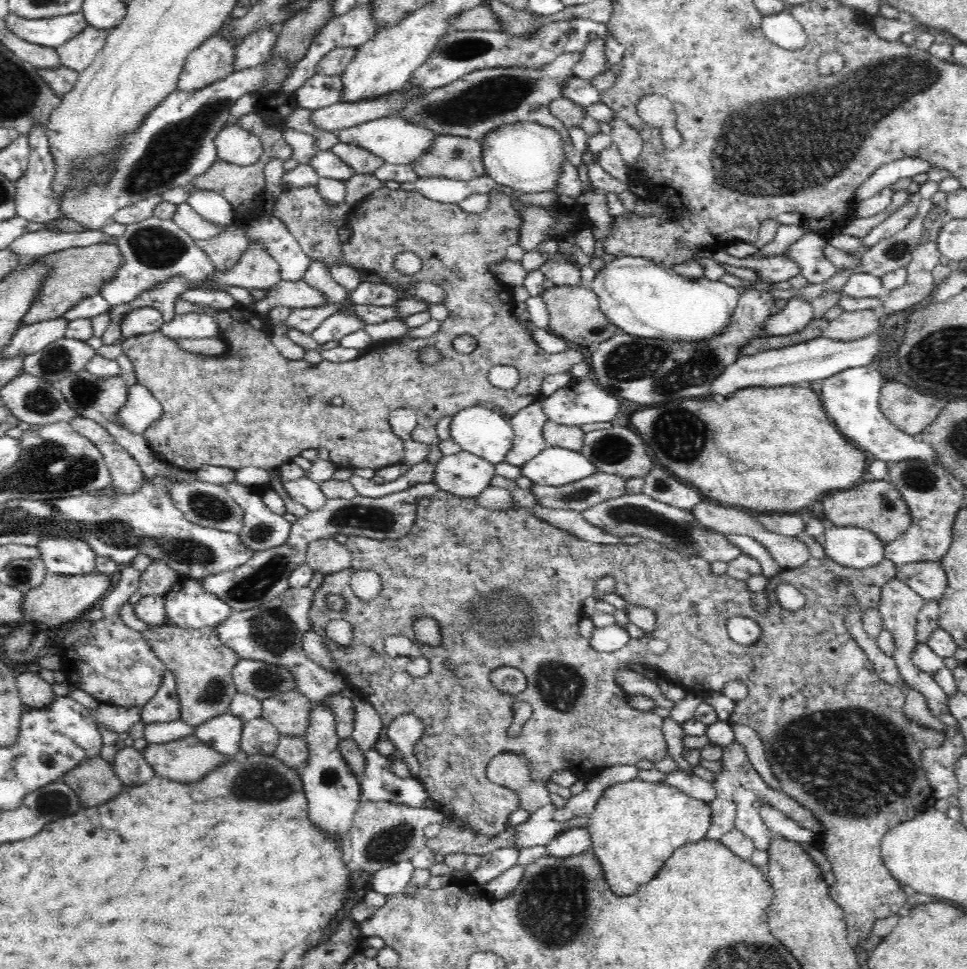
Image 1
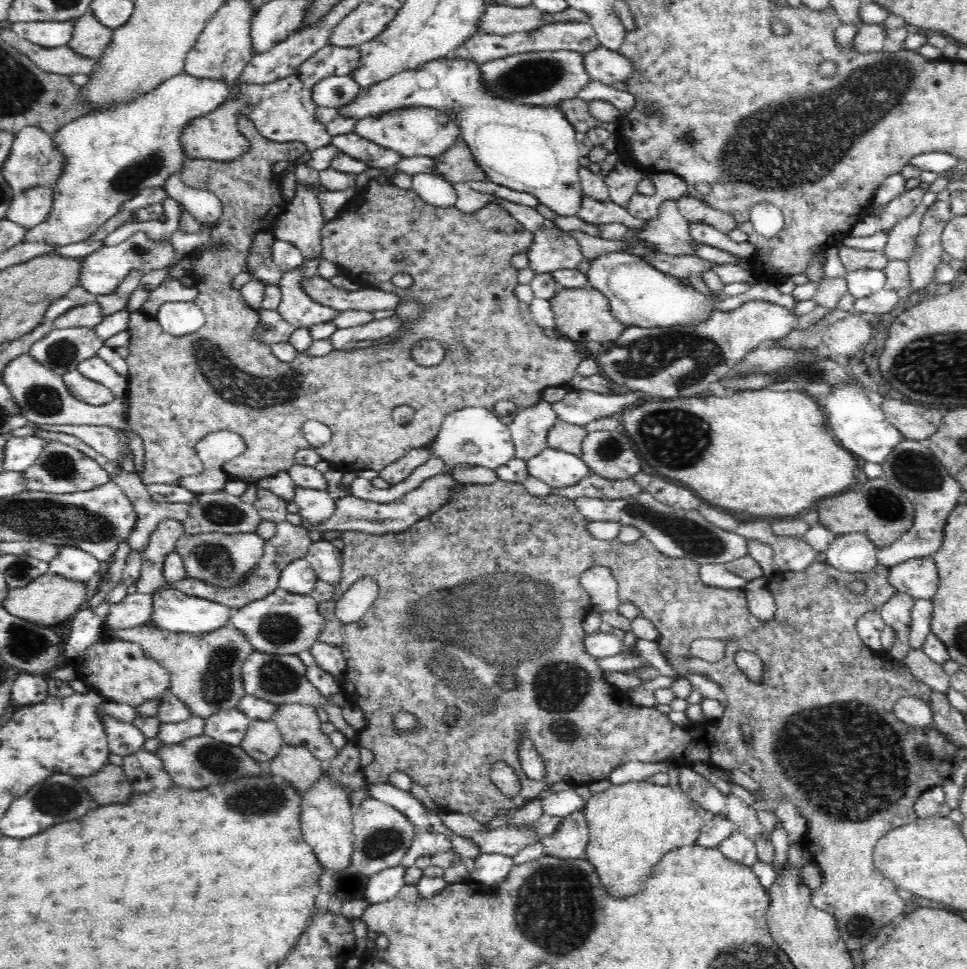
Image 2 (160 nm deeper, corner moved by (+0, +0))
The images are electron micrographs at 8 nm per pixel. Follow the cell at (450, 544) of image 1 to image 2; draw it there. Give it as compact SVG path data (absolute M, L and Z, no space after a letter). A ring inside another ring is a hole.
M498 480L498 482L494 482L492 484L473 484L473 485L465 486L464 488L456 488L456 490L454 490L454 494L452 494L452 500L450 500L450 502L448 502L448 504L446 504L444 508L440 508L440 510L434 512L434 514L424 517L422 520L419 520L419 522L416 522L410 529L404 530L403 532L376 535L376 534L370 534L370 533L364 533L364 532L352 531L352 530L344 531L344 534L341 537L341 540L344 542L343 549L341 550L342 551L342 566L343 566L342 578L334 586L335 590L334 590L333 598L331 600L320 603L318 606L318 611L320 611L324 615L324 618L326 619L326 626L324 627L324 630L320 633L320 636L318 637L318 641L325 642L326 644L332 644L342 651L342 654L344 655L344 658L346 659L346 670L342 678L342 688L343 688L342 691L346 695L347 702L356 704L356 706L360 707L360 709L362 709L362 713L364 713L364 717L366 717L366 726L364 726L364 728L362 728L362 730L360 730L356 734L355 741L358 746L367 748L368 750L372 751L372 753L374 753L374 761L372 761L368 766L363 767L364 778L366 779L368 786L376 784L376 783L381 783L381 782L386 783L387 780L389 779L390 774L392 774L392 772L394 771L404 772L408 776L410 776L410 778L412 778L413 783L416 783L427 790L427 792L432 798L433 807L435 807L438 811L446 812L446 813L460 813L460 814L468 815L476 819L478 823L486 823L494 819L494 810L496 810L496 808L514 808L514 806L522 806L522 804L524 804L524 800L528 800L528 798L536 799L538 794L540 794L541 790L544 790L544 788L548 788L548 786L551 784L554 784L554 782L567 782L567 783L570 783L572 786L589 785L590 783L598 782L598 780L608 779L610 776L610 773L617 766L620 766L621 764L626 764L626 762L672 761L674 764L677 765L677 767L690 766L692 763L694 764L702 763L708 766L718 767L725 771L735 771L735 770L742 771L744 772L744 774L750 776L750 778L752 778L754 782L758 783L758 790L756 790L756 792L751 792L750 790L750 793L752 794L752 797L753 797L753 804L751 804L750 806L752 806L752 808L754 808L756 812L758 812L759 810L763 810L763 811L768 811L774 814L775 810L778 808L778 805L784 799L786 799L790 801L790 803L794 804L794 807L798 809L798 812L800 813L800 815L806 817L808 832L806 832L806 834L802 836L801 840L798 840L798 843L802 845L802 848L806 849L806 851L812 854L813 856L812 860L814 860L817 863L817 865L820 867L820 871L822 871L822 876L823 876L820 884L816 886L816 889L811 890L810 901L812 901L812 904L814 905L814 907L818 909L822 909L823 911L826 911L830 913L830 915L834 916L834 919L836 919L836 925L838 925L838 935L840 935L840 937L842 937L842 940L844 940L844 943L847 946L847 949L850 952L854 950L858 951L864 945L867 945L869 942L874 940L876 936L878 936L878 932L880 932L882 928L884 928L885 926L887 927L888 924L891 924L893 921L898 920L898 918L902 918L902 912L904 912L904 908L905 908L904 906L906 903L906 900L902 899L898 895L898 891L896 889L897 886L888 878L886 878L876 868L876 865L873 859L873 850L874 850L874 847L876 846L876 842L878 842L878 840L880 840L882 836L884 836L888 831L894 830L894 828L901 827L902 825L914 822L917 819L916 811L914 811L914 802L916 802L916 798L918 798L918 796L920 796L922 792L924 792L925 790L928 790L928 788L936 786L936 785L940 785L942 784L942 782L944 782L944 780L941 780L941 774L939 773L941 770L939 770L939 766L948 758L947 752L945 749L946 739L944 738L944 736L942 736L942 733L938 729L936 729L936 727L910 726L909 724L902 722L896 715L894 715L894 704L896 704L896 702L898 702L898 700L900 700L902 696L913 696L914 698L919 698L922 701L928 703L929 698L931 697L931 694L933 693L933 690L929 686L926 686L926 684L920 682L920 680L916 679L916 677L914 677L912 673L906 672L899 665L899 662L896 662L895 660L893 660L893 658L889 657L887 654L880 651L875 651L874 649L871 649L869 646L866 646L866 643L860 638L859 632L857 631L857 620L863 614L866 614L867 612L870 612L870 611L879 611L880 609L882 609L882 606L886 604L888 600L890 600L890 598L894 598L894 596L896 596L895 594L899 592L899 590L896 587L892 586L890 584L890 581L888 581L888 567L885 567L879 564L878 566L875 566L872 570L870 570L869 573L868 572L853 573L853 572L844 572L842 570L838 570L838 568L834 568L833 566L830 566L830 564L828 564L827 562L820 563L816 561L816 562L813 562L808 568L806 568L806 570L803 570L800 572L792 572L792 571L776 572L772 576L768 577L768 582L766 582L766 587L768 587L768 590L770 590L770 594L772 594L772 597L775 599L776 607L777 607L776 612L774 612L774 616L772 616L772 618L768 618L768 620L759 620L758 617L754 616L750 612L750 608L748 607L748 597L746 597L746 591L744 589L730 589L728 591L725 588L716 588L716 587L711 587L711 586L708 586L707 584L704 584L700 580L700 577L698 576L698 568L700 568L700 564L697 563L695 560L692 560L686 557L674 559L671 556L666 556L665 554L662 554L662 552L660 552L654 546L654 543L650 543L650 540L646 539L646 536L644 535L642 535L638 540L636 540L636 542L632 542L629 544L628 543L625 544L624 542L621 542L618 538L614 538L613 540L596 539L589 532L587 528L587 525L589 524L589 522L592 522L592 520L588 520L585 516L583 516L583 514L579 511L579 509L569 499L563 498L562 496L556 496L556 495L550 495L544 498L539 498L538 496L532 496L532 494L529 494L526 491L526 488L523 486L523 483L505 482L502 480ZM592 566L605 566L606 568L609 568L611 570L611 573L613 574L613 577L617 580L618 599L620 600L620 603L634 604L636 607L640 608L640 611L642 611L642 614L644 617L646 617L647 619L650 619L652 623L654 623L654 626L658 629L658 632L659 632L659 640L658 640L659 647L661 648L661 651L663 652L663 655L665 656L665 659L667 660L667 662L669 662L677 670L677 673L679 674L679 676L684 677L684 674L686 674L686 672L700 672L700 674L705 674L708 678L710 678L710 680L713 680L714 682L716 682L716 684L718 683L720 684L720 688L725 693L726 706L724 706L724 714L722 714L722 716L718 719L718 721L707 723L707 725L705 726L690 726L689 728L684 728L683 726L680 726L679 724L672 722L668 718L668 715L666 713L655 712L654 710L648 709L646 707L635 705L634 703L631 702L629 696L625 692L619 691L616 687L613 686L612 683L607 682L607 678L605 677L605 672L598 667L598 664L596 664L596 659L588 655L588 653L584 651L584 640L585 640L586 633L584 632L584 629L583 629L583 620L584 620L584 617L590 611L593 611L594 606L592 605L592 600L590 599L590 596L587 594L586 589L583 587L583 584L580 582L580 576L582 572L584 572L585 570L588 570L588 568ZM516 574L518 574L520 578L514 578ZM363 578L370 578L376 581L376 583L378 583L379 596L378 598L376 598L376 601L374 602L374 604L372 604L372 607L370 608L370 610L358 622L355 622L352 624L344 624L342 621L338 620L338 618L336 618L336 615L334 614L335 603L338 602L340 598L342 598L342 596L345 594L344 592L346 592L346 590L348 590L352 586L352 584L354 584L357 580L360 580ZM856 578L863 580L867 584L868 592L866 592L866 594L863 594L864 596L853 596L852 594L850 594L850 591L846 589L846 582L850 582L850 580L856 580ZM730 636L732 636L732 638L736 638L736 640L726 645L726 650L724 650L724 658L722 658L722 660L718 660L718 662L708 662L707 660L702 660L701 658L694 658L694 657L688 658L689 648L691 647L691 644L692 642L694 642L694 640L699 638L709 638L712 640L724 640L724 638L730 638ZM739 650L747 650L748 652L752 652L752 654L756 654L756 656L759 656L761 658L763 662L763 666L764 666L764 674L763 674L763 677L761 678L761 681L751 682L738 669L738 667L736 667L736 663L734 663L734 654L736 654L736 652L738 652ZM504 677L514 677L514 681L516 681L516 684L514 684L514 688L503 688L503 686L501 686L501 682L503 681ZM402 711L404 711L404 713L410 713L410 715L414 716L414 719L416 719L416 728L412 728L412 730L397 730L394 724L395 716L398 713L401 713ZM744 725L751 726L750 734L745 734L745 732L743 731ZM520 726L523 726L523 734L525 734L526 737L528 737L528 739L532 740L532 742L536 744L535 745L536 750L540 753L540 756L543 758L544 766L545 766L545 776L544 778L542 778L542 780L532 780L531 778L528 778L528 775L520 768L520 763L518 762L518 753L516 753L516 742L517 742L516 734L518 734L518 731L516 730L518 730ZM498 761L508 763L508 765L510 765L516 771L516 774L519 776L519 779L521 782L521 789L516 796L510 797L505 794L502 794L502 792L500 792L500 790L496 788L496 785L494 785L494 783L491 781L491 776L489 772L491 771L492 765ZM828 796L834 796L834 806L832 806L832 810L834 810L834 814L826 814L826 812L822 810L822 798L828 798Z

